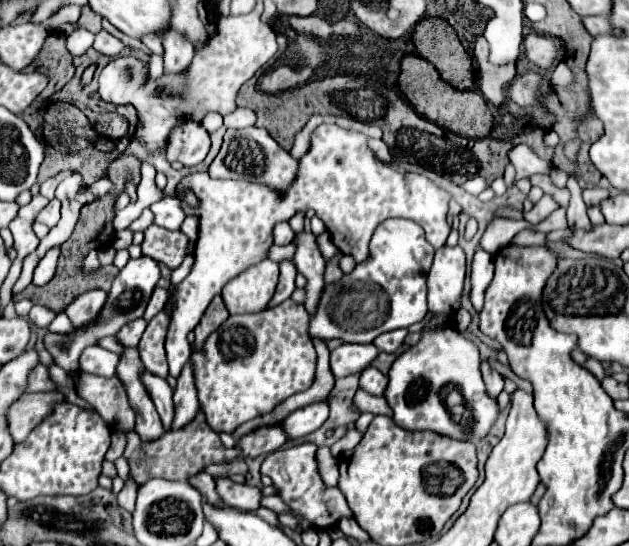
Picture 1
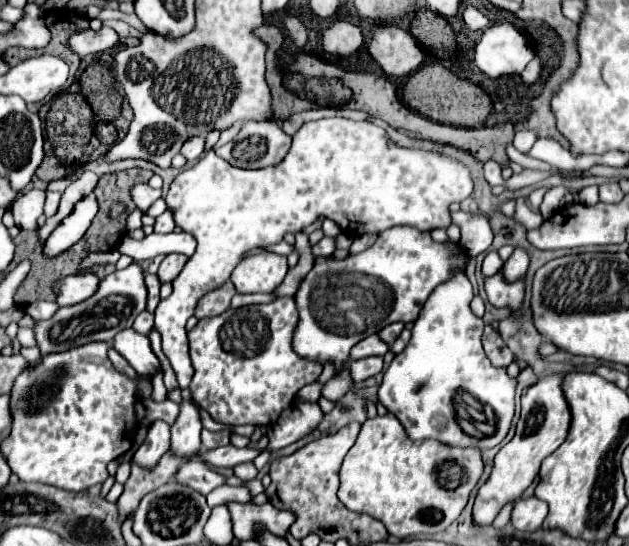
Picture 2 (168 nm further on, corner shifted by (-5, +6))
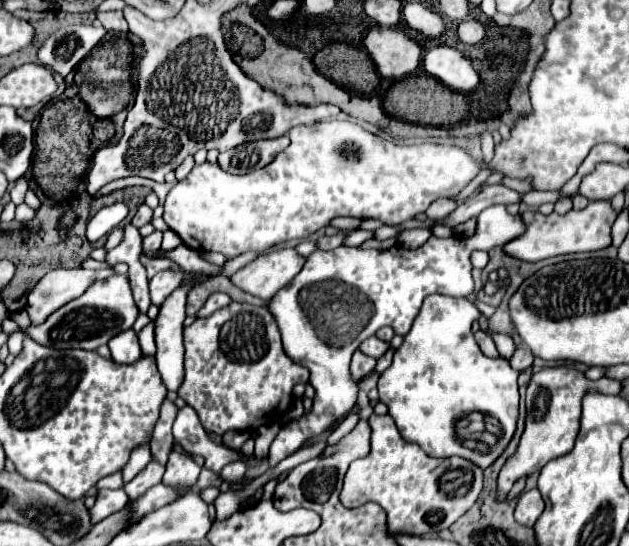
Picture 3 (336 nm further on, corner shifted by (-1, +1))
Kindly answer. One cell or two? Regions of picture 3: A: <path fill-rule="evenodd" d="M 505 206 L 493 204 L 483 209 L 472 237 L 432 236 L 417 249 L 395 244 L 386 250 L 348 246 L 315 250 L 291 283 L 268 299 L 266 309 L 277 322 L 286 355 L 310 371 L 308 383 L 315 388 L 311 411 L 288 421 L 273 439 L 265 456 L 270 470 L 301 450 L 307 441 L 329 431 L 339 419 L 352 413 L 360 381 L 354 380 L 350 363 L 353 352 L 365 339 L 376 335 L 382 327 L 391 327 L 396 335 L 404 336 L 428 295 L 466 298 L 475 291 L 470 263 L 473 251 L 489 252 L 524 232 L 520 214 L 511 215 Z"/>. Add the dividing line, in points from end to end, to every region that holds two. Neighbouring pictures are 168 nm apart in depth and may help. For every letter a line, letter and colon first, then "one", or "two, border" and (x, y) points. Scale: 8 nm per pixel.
A: one

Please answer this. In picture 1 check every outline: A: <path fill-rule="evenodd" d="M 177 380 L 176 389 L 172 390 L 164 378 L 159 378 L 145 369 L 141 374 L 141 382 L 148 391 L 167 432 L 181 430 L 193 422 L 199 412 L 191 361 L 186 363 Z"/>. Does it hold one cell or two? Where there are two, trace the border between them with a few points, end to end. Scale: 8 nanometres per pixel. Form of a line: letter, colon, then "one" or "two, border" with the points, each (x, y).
A: two, border (173, 390), (173, 410), (171, 430)

